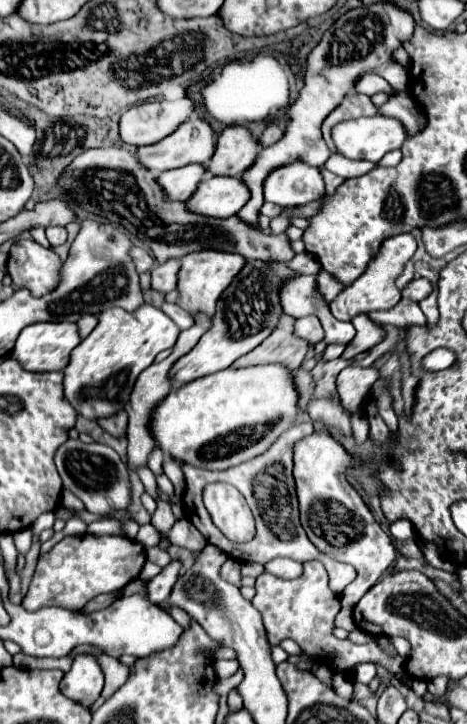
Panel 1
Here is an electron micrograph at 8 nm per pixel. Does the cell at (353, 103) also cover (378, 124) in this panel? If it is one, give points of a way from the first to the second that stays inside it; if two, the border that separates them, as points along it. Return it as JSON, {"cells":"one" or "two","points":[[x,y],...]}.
{"cells":"two","points":[[339,154],[332,140],[333,127],[343,121],[378,114]]}

